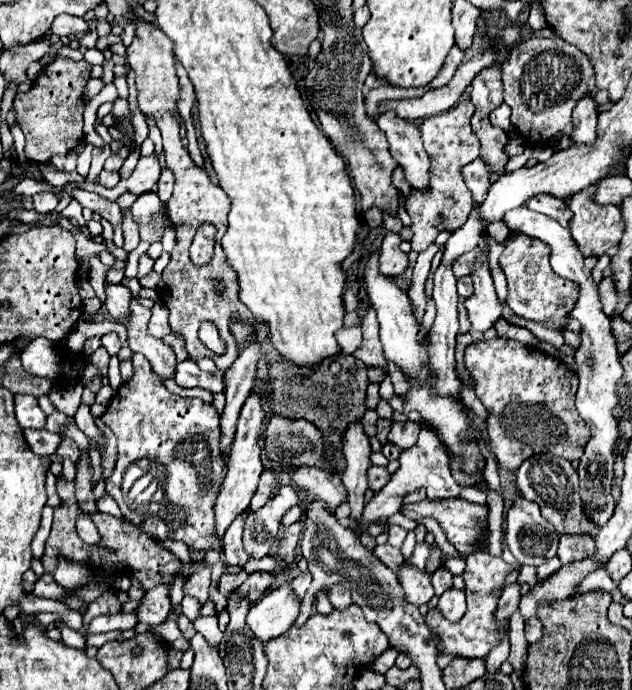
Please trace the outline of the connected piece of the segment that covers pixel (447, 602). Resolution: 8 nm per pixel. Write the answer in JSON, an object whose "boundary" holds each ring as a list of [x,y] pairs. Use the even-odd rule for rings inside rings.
{"boundary":[[[450,588],[446,590],[442,596],[440,596],[440,602],[438,602],[438,610],[442,612],[442,616],[450,622],[460,622],[460,618],[464,616],[466,612],[466,596],[462,590],[456,590],[456,588]]]}

